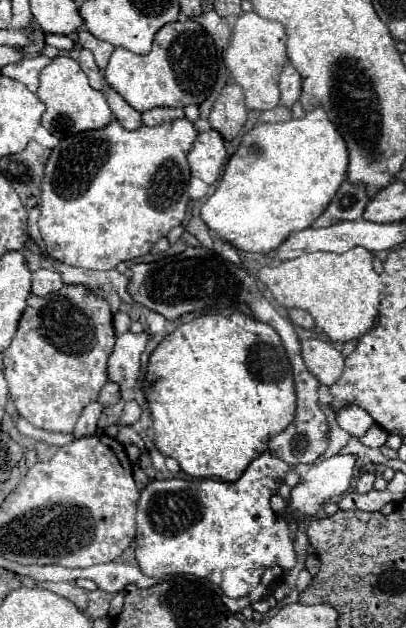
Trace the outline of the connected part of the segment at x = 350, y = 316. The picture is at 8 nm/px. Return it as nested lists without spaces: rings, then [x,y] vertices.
[[[351,248],[343,254],[311,252],[277,266],[261,268],[259,280],[271,290],[279,306],[309,312],[315,326],[321,328],[331,342],[343,344],[367,334],[379,316],[381,280],[371,260],[373,254],[365,248]]]

